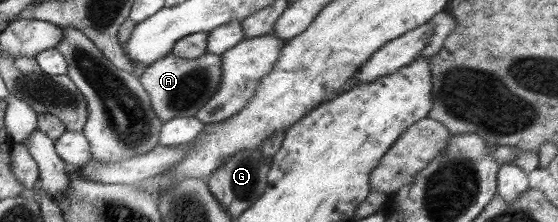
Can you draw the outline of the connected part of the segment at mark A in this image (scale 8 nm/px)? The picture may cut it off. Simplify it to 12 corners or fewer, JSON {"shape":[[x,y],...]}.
{"shape":[[173,54],[138,75],[161,122],[195,117],[222,62]]}

